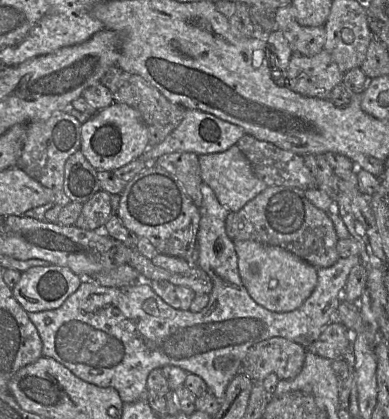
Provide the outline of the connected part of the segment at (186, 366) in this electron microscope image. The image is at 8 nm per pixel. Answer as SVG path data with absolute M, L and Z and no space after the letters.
M202 181L201 221L197 234L197 265L211 278L213 288L209 302L199 312L178 310L167 304L151 288L149 282L115 288L104 287L90 279L83 279L79 288L57 309L28 313L42 340L42 356L50 357L67 367L78 378L99 387L116 389L124 403L146 399L147 378L156 368L173 365L200 376L210 391L222 401L230 381L241 371L247 351L254 344L282 337L302 346L318 338L322 330L335 318L343 290L351 269L361 263L359 256L339 258L328 268L317 268L317 284L311 295L296 310L277 313L257 304L244 287L238 271L238 257L234 242L226 233L226 218L231 212L218 200L214 191Z

